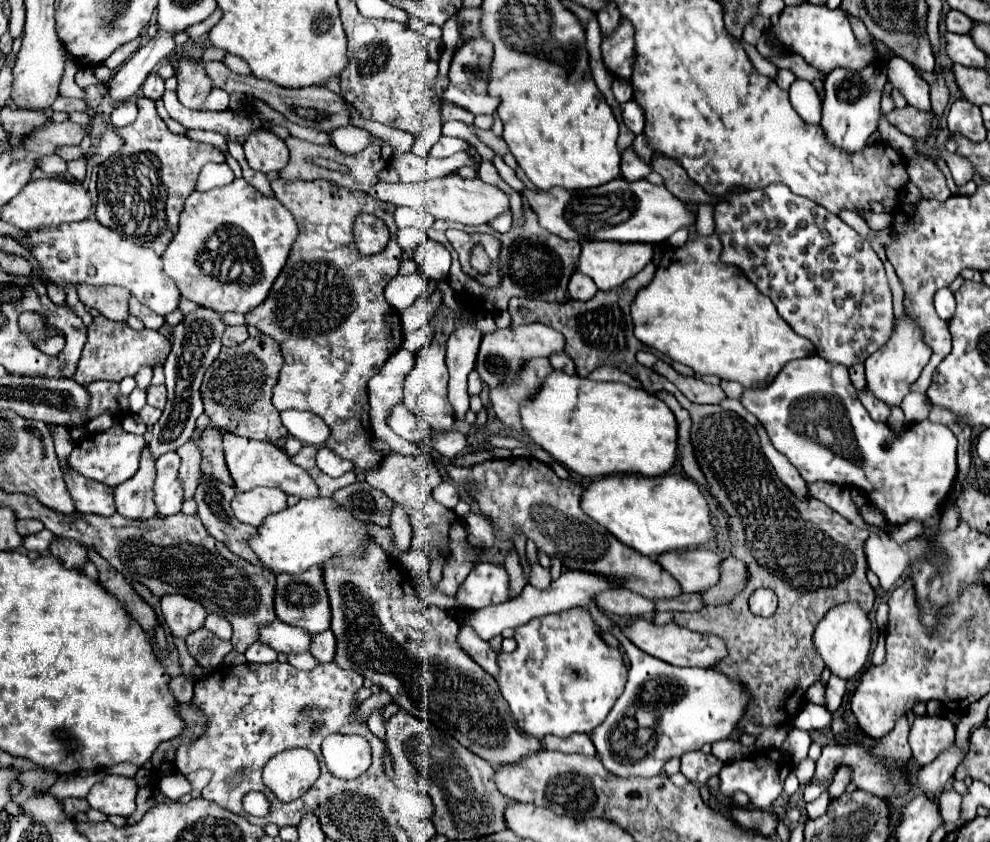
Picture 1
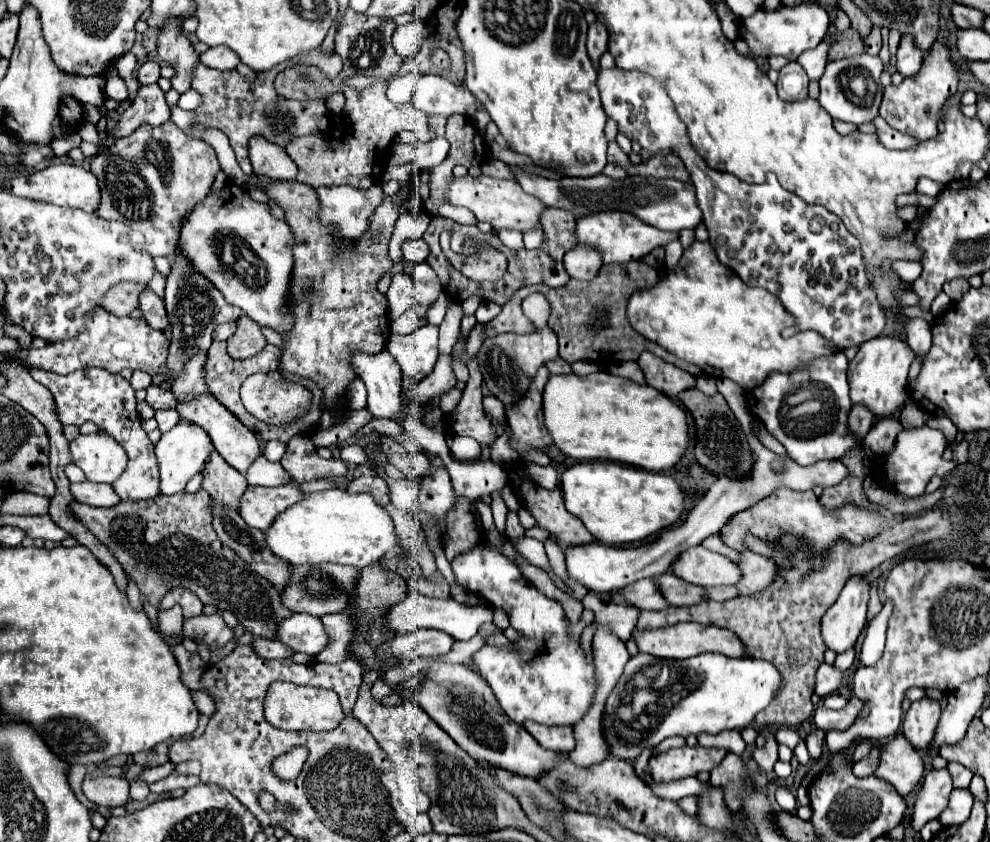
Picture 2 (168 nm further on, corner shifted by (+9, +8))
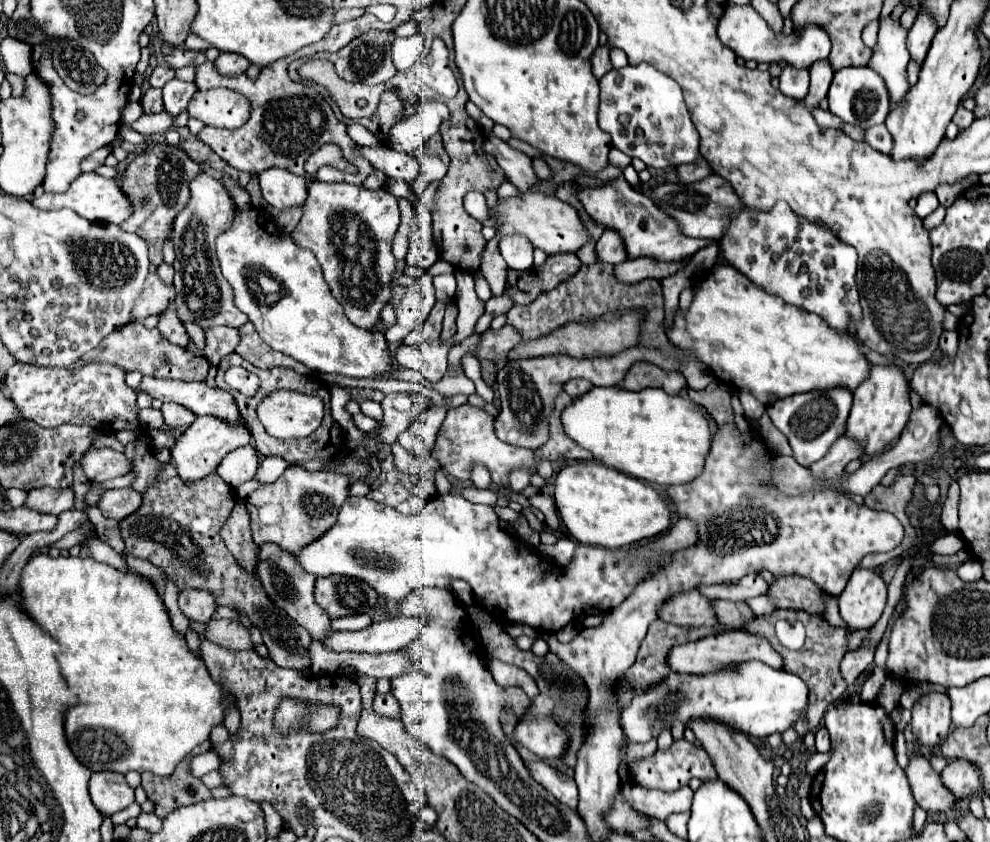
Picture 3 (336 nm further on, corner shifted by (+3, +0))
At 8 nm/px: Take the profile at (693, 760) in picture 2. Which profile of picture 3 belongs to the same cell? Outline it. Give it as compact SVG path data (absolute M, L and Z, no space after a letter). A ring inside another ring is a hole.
M674 740L672 746L668 750L656 750L652 756L636 760L630 764L630 774L632 780L638 786L644 786L648 790L662 790L662 792L674 792L682 786L686 786L690 782L690 778L700 778L700 780L714 780L716 772L714 772L714 764L712 760L706 756L706 752L694 744L690 744L688 740Z

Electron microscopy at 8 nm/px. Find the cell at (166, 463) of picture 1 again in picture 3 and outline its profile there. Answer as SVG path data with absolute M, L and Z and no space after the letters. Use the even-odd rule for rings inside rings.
M198 416L196 422L180 436L178 444L172 448L172 460L176 462L178 474L182 476L182 480L194 482L200 480L202 476L208 476L210 472L216 470L216 466L220 464L220 460L230 452L236 450L240 446L246 446L250 442L250 428L244 422L244 418L240 418L238 422L228 422L216 416Z

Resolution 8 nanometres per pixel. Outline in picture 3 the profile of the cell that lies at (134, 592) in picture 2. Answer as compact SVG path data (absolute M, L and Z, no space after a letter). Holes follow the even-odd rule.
M96 536L90 538L88 540L88 550L92 552L92 558L108 562L108 564L112 564L118 570L128 570L128 564L124 562L124 558L116 550L112 550L108 544L104 544L100 538L96 538Z

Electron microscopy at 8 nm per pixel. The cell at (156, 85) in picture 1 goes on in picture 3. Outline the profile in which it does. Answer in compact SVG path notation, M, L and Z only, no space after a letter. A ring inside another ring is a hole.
M156 66L152 76L150 76L150 84L154 88L162 88L168 80L174 78L174 68L168 68L168 66Z

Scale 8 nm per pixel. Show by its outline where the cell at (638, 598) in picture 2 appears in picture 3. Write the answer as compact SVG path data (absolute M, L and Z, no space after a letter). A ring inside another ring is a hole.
M698 590L670 598L660 608L660 620L676 626L716 626L712 600L702 596Z

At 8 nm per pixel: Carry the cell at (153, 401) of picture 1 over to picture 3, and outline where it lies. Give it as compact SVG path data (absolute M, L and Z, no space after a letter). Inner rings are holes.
M166 402L166 404L162 406L162 414L164 414L164 420L166 420L168 426L180 428L180 430L188 428L188 426L196 420L194 412L190 412L188 408L182 408L182 406L174 404L174 402Z

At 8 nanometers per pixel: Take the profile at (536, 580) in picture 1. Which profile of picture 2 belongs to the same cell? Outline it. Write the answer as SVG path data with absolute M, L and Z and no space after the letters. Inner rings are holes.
M508 512L508 520L506 520L506 536L508 536L512 542L516 542L516 540L520 540L520 538L524 536L524 528L520 526L516 512Z

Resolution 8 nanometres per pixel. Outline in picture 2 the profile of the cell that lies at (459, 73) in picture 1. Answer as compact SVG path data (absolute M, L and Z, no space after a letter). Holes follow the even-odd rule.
M436 74L422 76L416 82L414 104L426 114L462 114L472 116L478 110L476 98L466 84L454 84L452 80Z

